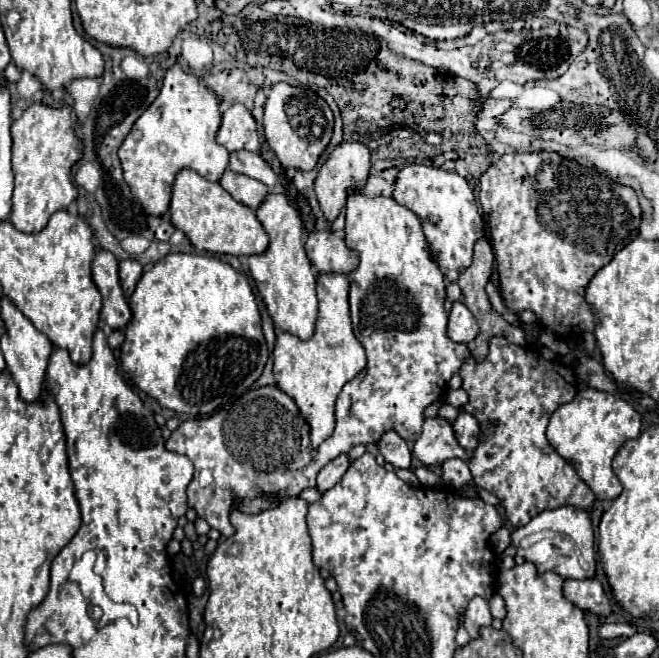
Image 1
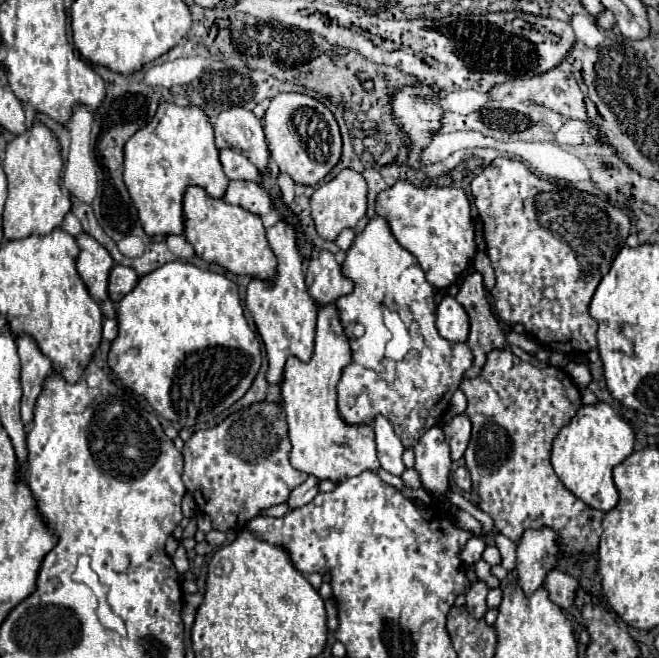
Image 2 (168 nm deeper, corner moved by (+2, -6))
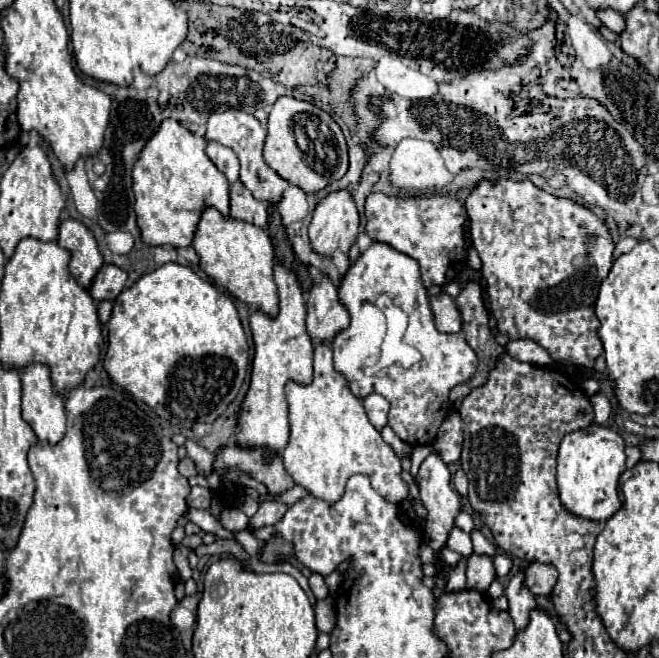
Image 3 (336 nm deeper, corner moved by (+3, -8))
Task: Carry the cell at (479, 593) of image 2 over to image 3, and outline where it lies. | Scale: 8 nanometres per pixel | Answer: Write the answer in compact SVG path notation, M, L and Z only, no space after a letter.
M472 554L472 556L468 556L466 578L468 578L468 588L470 590L486 592L488 586L490 586L490 582L496 578L492 558L484 556L484 554Z

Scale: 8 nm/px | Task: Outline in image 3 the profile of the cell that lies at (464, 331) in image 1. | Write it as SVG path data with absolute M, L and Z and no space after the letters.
M442 292L438 296L430 296L430 308L434 312L436 328L440 332L446 332L446 334L460 332L460 328L462 328L462 316L460 316L460 312L458 312L452 296L448 296L446 292Z

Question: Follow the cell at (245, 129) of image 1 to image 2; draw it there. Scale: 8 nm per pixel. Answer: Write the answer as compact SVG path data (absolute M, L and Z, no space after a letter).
M229 108L215 118L215 146L243 152L261 172L269 164L267 142L261 122L245 108Z

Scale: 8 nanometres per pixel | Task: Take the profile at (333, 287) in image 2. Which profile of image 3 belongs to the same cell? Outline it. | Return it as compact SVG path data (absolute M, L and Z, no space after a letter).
M324 278L322 282L314 284L308 294L308 318L306 328L308 336L314 344L330 342L340 330L348 328L350 316L348 310L338 300L338 290Z

